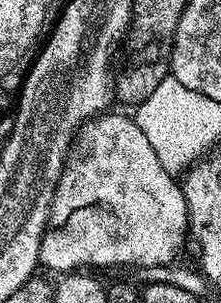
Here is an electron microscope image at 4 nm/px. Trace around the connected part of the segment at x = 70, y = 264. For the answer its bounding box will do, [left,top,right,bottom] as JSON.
[39,112,188,272]

